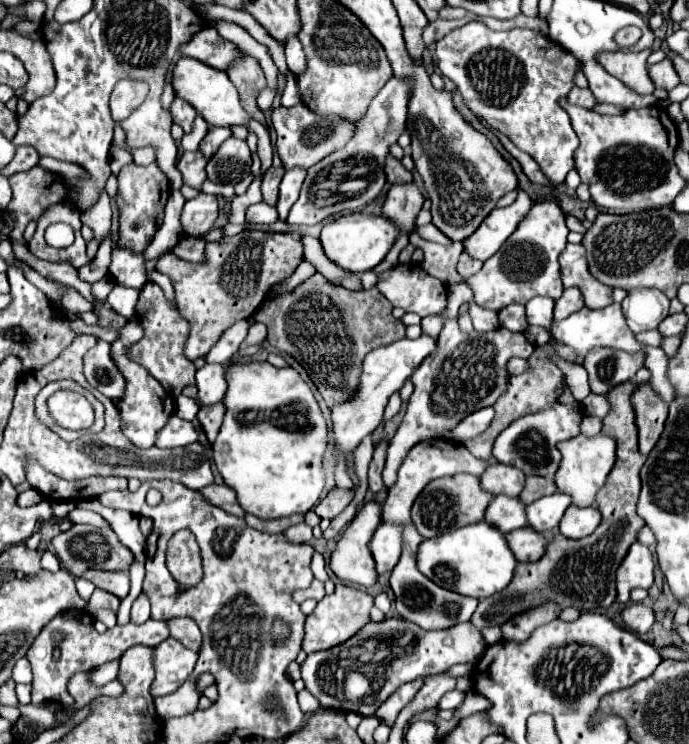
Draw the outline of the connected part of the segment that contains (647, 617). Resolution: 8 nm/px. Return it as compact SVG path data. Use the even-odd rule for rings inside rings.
M628 604L622 614L620 614L624 626L636 634L648 634L650 628L652 628L652 622L654 622L654 610L644 606L644 604Z

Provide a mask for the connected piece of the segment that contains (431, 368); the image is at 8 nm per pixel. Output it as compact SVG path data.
M448 320L442 328L442 336L438 338L438 350L428 356L412 374L416 386L414 394L408 400L404 420L388 446L388 458L382 472L384 486L394 486L396 472L412 446L422 440L442 436L472 412L492 406L498 396L506 390L506 362L514 356L528 358L532 352L534 346L524 338L524 334L514 334L506 328L498 328L494 332L464 334L458 328L456 320Z

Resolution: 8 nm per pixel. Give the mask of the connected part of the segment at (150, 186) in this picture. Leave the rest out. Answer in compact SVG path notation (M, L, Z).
M156 162L148 166L138 164L126 164L118 172L118 196L116 204L120 210L120 228L118 228L118 242L120 248L130 248L132 252L144 252L146 246L152 242L154 234L158 232L158 224L164 216L164 206L170 196L170 180L168 176L158 168Z

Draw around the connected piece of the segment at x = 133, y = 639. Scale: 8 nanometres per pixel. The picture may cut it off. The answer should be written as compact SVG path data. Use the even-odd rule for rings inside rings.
M66 610L58 616L54 616L38 634L38 638L34 640L34 644L30 646L26 658L32 664L32 674L34 674L34 682L32 682L32 704L40 704L40 702L60 702L62 704L62 712L56 716L56 728L64 726L64 716L68 718L74 712L74 698L68 694L66 690L66 682L74 672L82 672L82 670L94 670L104 662L110 662L114 658L120 658L128 648L144 644L144 646L156 646L162 640L166 640L168 628L164 622L158 620L148 620L140 626L134 624L126 624L126 626L116 626L112 630L106 630L104 634L98 634L94 628L94 618L86 612L86 610ZM54 632L62 632L64 638L60 642L54 640ZM54 648L60 648L60 660L54 662L52 660L52 652Z

